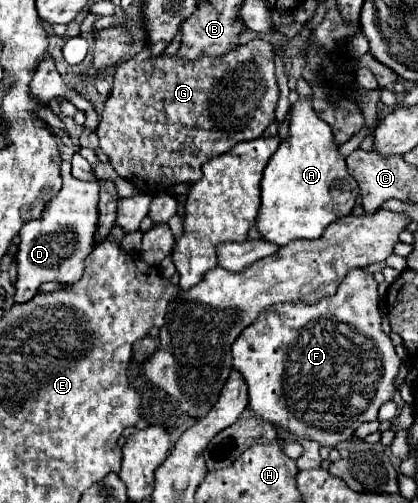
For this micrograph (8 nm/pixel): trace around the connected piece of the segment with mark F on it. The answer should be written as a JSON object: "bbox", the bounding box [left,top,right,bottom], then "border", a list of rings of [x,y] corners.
{"bbox":[231,269,401,447],"border":[[[363,269],[349,271],[337,293],[317,305],[285,303],[269,313],[265,311],[263,317],[237,337],[231,345],[231,355],[233,369],[237,369],[247,383],[247,409],[253,417],[271,423],[275,429],[283,429],[297,439],[315,439],[321,447],[335,447],[339,441],[351,439],[361,423],[377,419],[379,407],[397,391],[395,381],[401,365],[389,335],[381,329],[377,281]]]}

